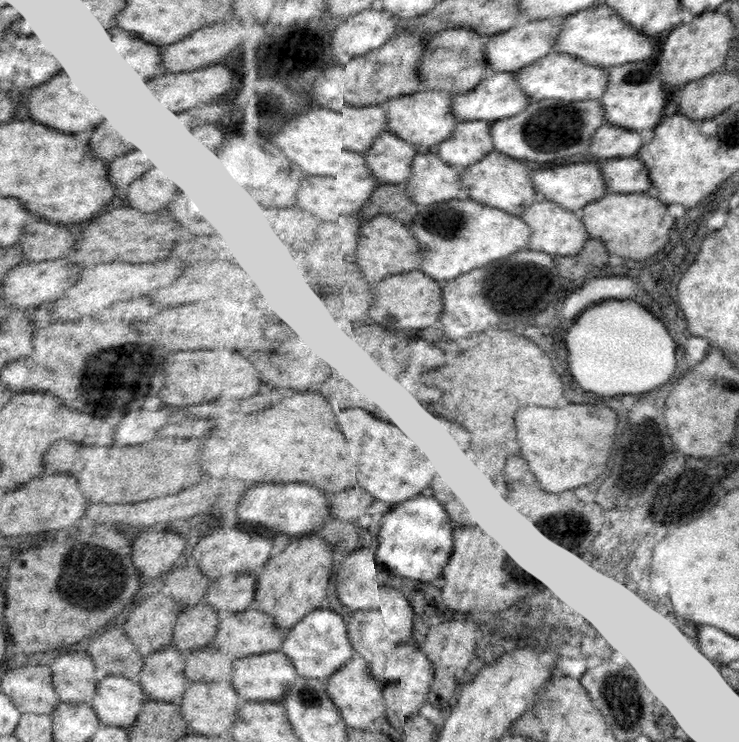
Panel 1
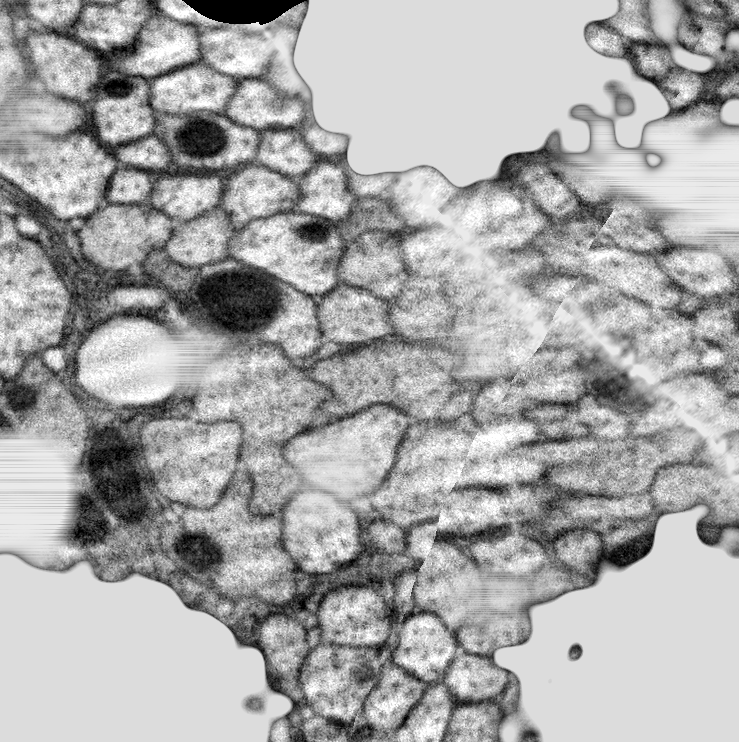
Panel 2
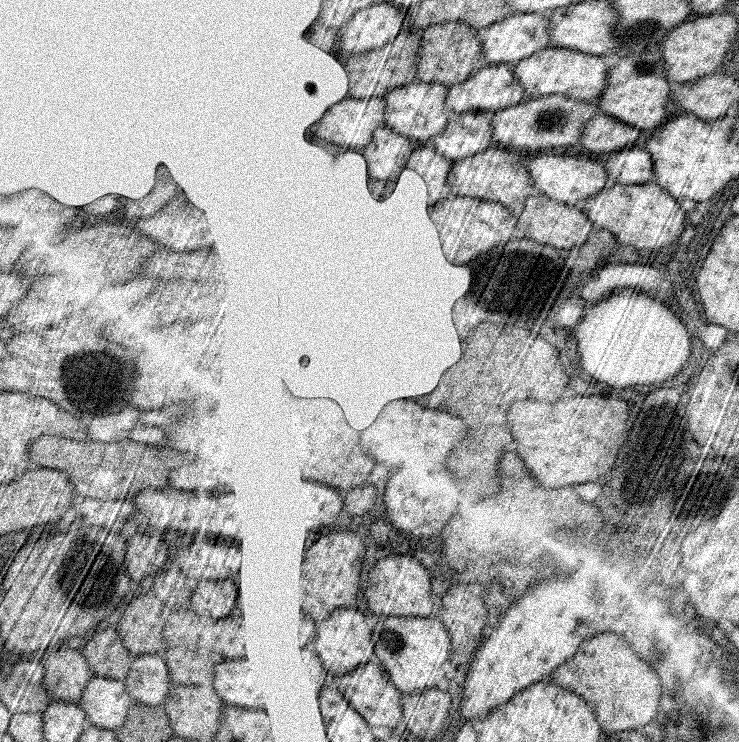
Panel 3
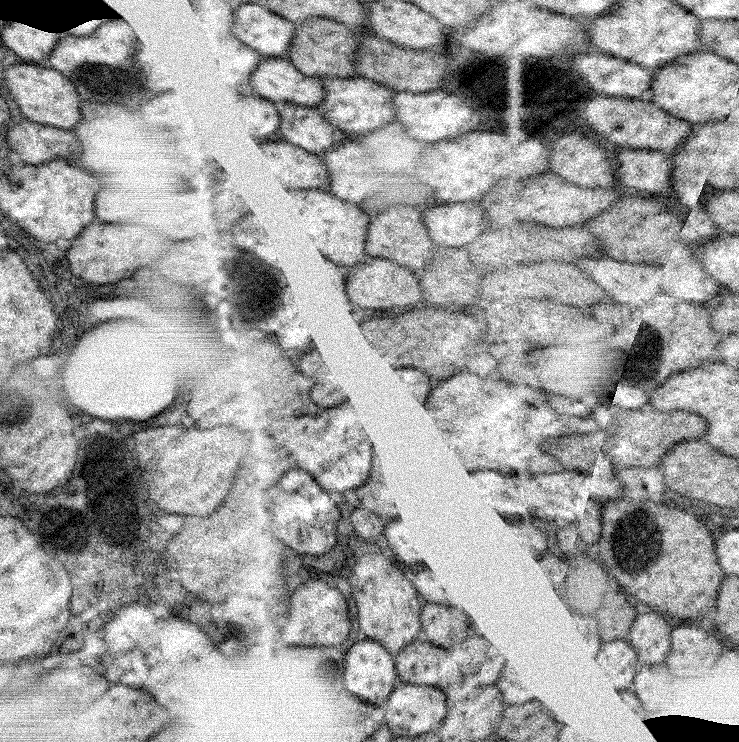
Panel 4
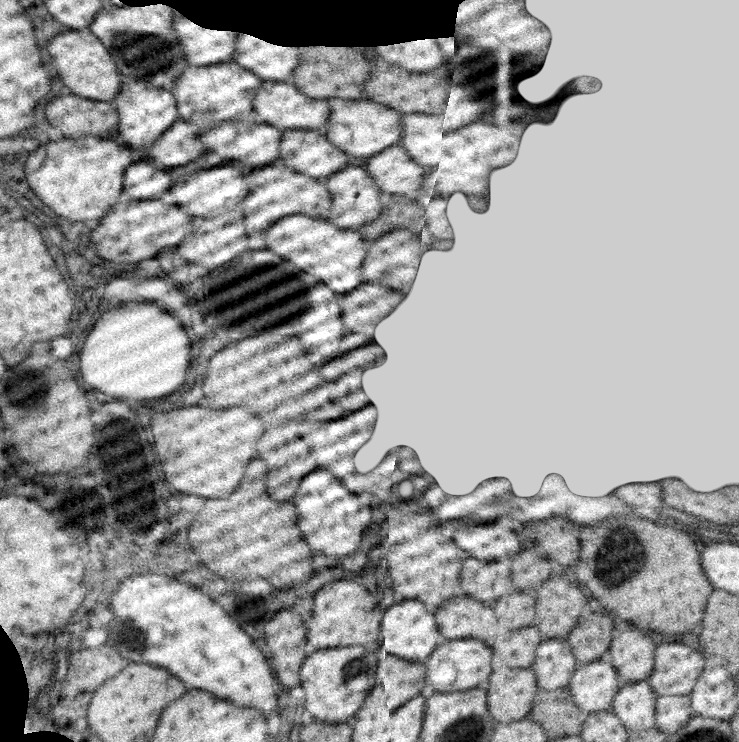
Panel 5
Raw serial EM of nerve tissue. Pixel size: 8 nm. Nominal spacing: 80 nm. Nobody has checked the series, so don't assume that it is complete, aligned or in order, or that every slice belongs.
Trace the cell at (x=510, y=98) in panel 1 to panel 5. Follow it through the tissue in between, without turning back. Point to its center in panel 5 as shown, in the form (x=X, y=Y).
(x=282, y=106)

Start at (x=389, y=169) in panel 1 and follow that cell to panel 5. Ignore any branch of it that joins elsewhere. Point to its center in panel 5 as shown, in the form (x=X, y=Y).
(x=397, y=175)

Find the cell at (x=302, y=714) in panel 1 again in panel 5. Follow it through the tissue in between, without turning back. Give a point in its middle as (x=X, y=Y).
(x=399, y=730)

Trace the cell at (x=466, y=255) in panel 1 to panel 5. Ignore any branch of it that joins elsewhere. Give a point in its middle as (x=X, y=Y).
(x=335, y=255)

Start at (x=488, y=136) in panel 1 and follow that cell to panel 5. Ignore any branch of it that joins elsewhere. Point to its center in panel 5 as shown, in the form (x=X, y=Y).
(x=310, y=154)

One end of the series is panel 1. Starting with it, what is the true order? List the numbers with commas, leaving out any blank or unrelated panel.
1, 2, 3, 4, 5

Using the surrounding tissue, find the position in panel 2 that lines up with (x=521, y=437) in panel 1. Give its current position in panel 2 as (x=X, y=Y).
(x=231, y=453)

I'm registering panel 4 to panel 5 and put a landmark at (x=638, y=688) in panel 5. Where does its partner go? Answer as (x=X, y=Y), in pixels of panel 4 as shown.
(x=653, y=669)

